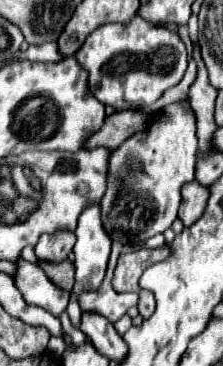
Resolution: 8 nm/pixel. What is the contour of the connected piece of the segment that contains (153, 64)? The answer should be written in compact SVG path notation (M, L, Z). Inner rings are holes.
M141 16L127 24L103 24L91 32L75 54L77 64L89 74L91 96L115 110L133 110L157 102L163 92L177 86L187 68L187 52L179 34L167 26L155 26Z

